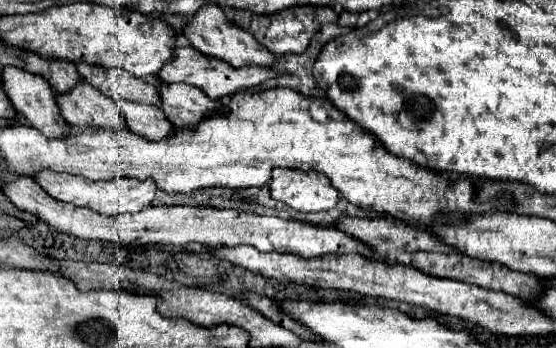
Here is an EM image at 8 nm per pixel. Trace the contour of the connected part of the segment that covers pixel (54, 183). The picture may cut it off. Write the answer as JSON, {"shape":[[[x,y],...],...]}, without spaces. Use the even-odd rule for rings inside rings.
{"shape":[[[45,169],[43,173],[39,173],[39,177],[35,179],[51,197],[73,203],[77,207],[87,207],[91,211],[109,215],[109,217],[117,217],[121,213],[137,213],[145,207],[149,207],[155,199],[157,193],[157,183],[151,179],[111,179],[111,181],[91,181],[85,177],[77,177],[77,175],[69,175],[69,173],[55,173]]]}

